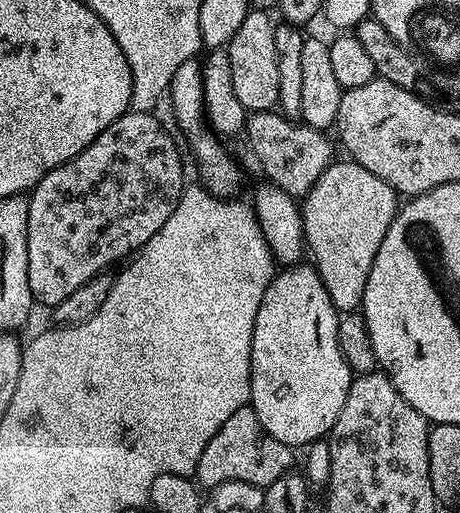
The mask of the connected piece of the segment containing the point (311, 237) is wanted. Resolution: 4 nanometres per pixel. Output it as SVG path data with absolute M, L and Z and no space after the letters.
M353 158L335 159L324 170L324 174L320 174L320 178L316 178L316 182L312 186L312 190L301 201L300 207L303 220L303 232L305 235L305 247L308 249L309 255L314 255L312 259L313 267L318 269L320 278L324 282L324 288L328 290L328 298L332 298L334 307L338 309L339 313L346 314L346 312L357 313L362 307L362 299L364 298L364 290L368 286L368 274L372 274L372 262L376 262L376 250L380 250L380 242L384 242L384 234L388 234L388 226L392 226L394 215L398 212L400 207L399 193L394 191L394 188L388 183L384 182L384 178L380 178L376 174L372 174L372 170L368 170L364 166L360 166Z

